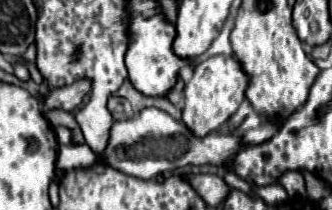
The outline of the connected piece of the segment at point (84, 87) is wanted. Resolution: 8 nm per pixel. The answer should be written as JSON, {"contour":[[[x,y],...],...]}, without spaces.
{"contour":[[[81,78],[81,80],[75,80],[71,86],[63,86],[63,88],[55,88],[51,90],[47,96],[45,96],[45,110],[51,110],[51,108],[61,108],[61,110],[67,110],[67,112],[73,112],[83,96],[89,94],[89,80]]]}

